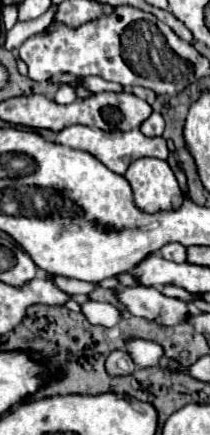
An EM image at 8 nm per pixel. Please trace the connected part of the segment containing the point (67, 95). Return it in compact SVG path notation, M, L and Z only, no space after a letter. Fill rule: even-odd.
M61 85L59 91L57 91L55 97L53 97L53 101L59 103L59 105L69 105L69 103L73 103L75 99L77 99L77 97L75 97L75 91L73 91L73 87L69 87L69 85Z

